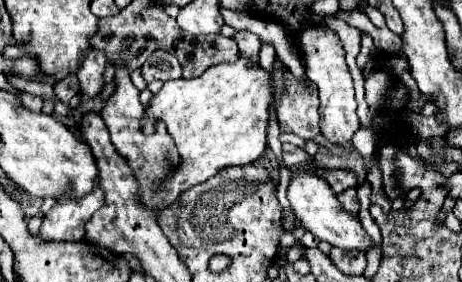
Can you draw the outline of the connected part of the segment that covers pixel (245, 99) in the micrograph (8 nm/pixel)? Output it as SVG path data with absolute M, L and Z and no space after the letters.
M239 57L233 63L209 67L203 75L193 79L167 81L161 91L147 105L145 131L155 131L153 119L161 119L177 143L179 169L171 183L165 183L169 193L163 205L177 199L189 187L207 181L221 167L247 165L257 161L267 147L269 107L275 101L275 79L259 63Z

